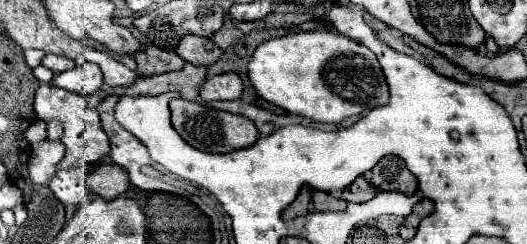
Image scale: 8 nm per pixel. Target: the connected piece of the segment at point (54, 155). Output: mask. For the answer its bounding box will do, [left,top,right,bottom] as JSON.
[28,139,63,183]

